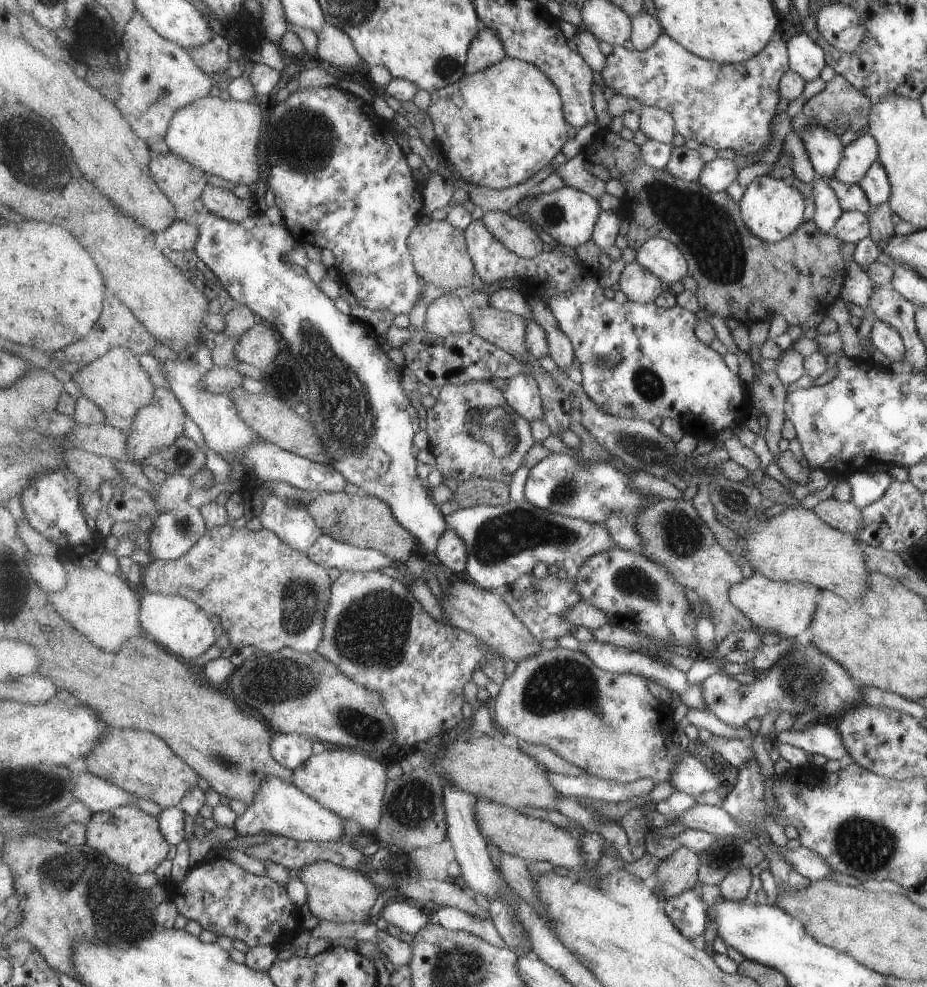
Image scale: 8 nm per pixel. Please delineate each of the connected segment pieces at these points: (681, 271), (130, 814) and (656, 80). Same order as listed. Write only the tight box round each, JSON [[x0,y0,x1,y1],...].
[[636,237,689,287],[87,805,171,875],[601,34,789,163]]

